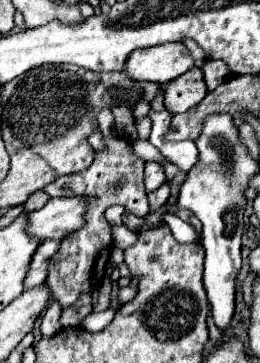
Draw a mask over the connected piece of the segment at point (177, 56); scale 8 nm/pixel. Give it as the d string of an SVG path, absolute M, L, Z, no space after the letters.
M165 43L159 47L147 47L133 51L127 57L125 73L135 81L169 83L193 67L189 49L183 43Z

